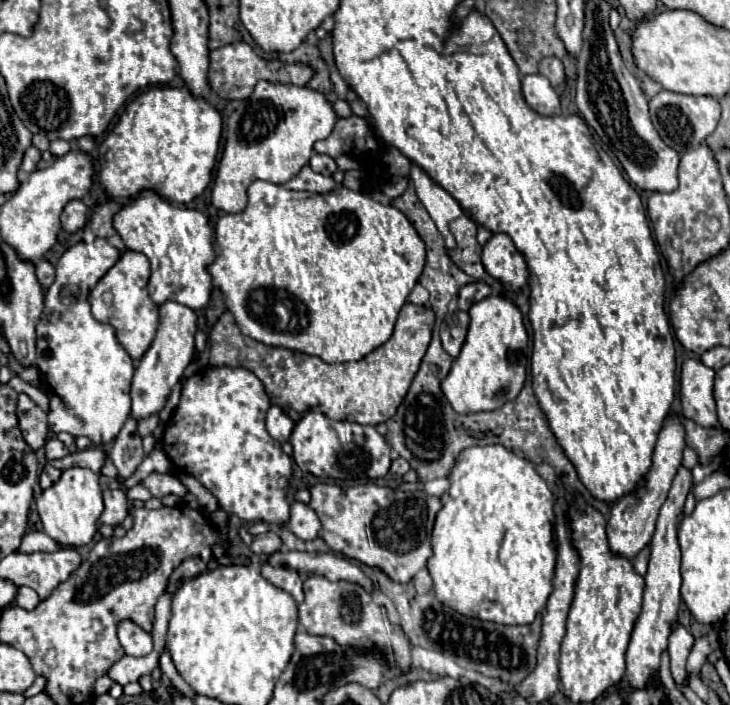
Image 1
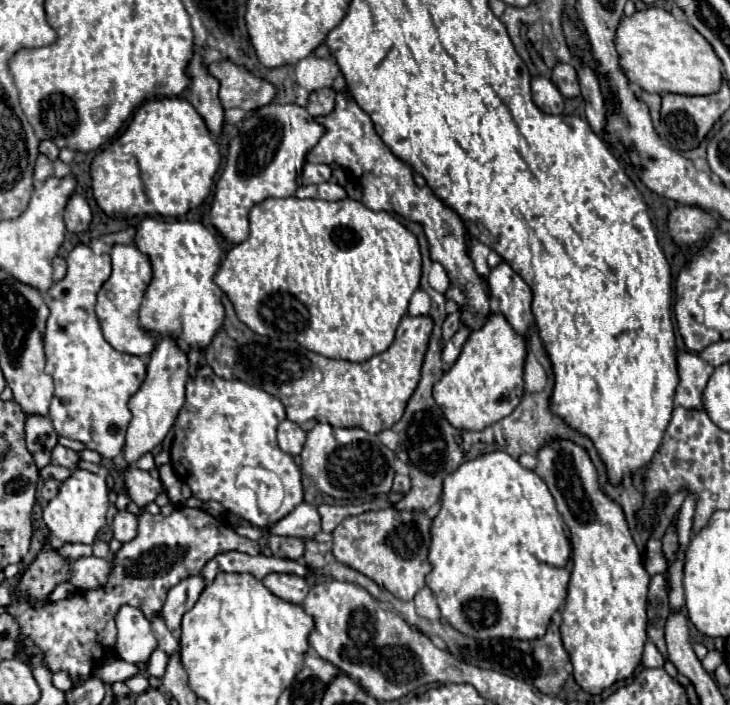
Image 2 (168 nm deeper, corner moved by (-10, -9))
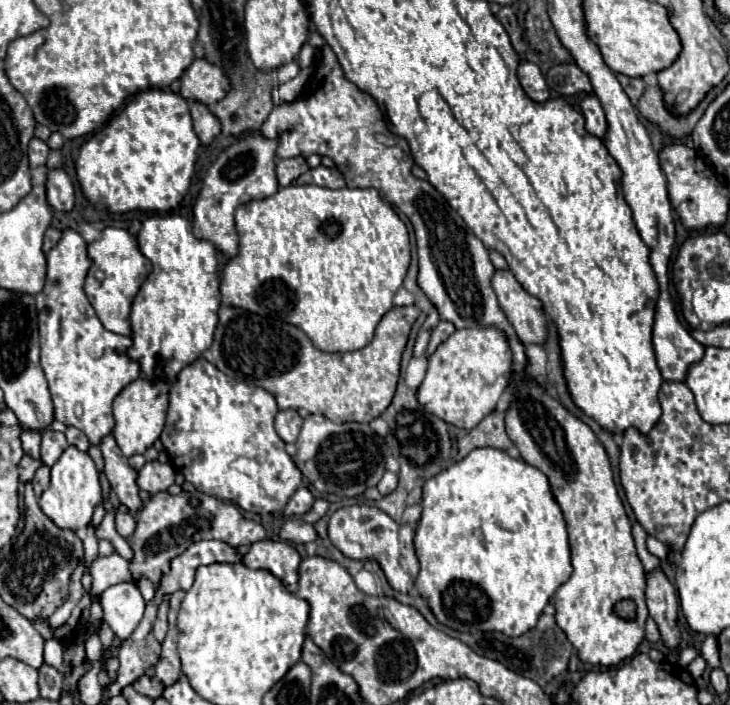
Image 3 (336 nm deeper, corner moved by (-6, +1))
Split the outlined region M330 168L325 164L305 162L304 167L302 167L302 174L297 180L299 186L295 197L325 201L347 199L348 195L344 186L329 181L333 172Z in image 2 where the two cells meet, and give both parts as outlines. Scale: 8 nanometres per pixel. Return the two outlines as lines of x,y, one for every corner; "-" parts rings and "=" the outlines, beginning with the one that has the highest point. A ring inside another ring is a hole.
305,162
302,167
302,174
299,175
297,184
304,187
305,185
319,185
329,181
332,176
332,170
328,165
319,163
=
325,181
319,185
298,186
295,197
299,197
300,199
309,198
325,201
341,201
342,199
348,198
346,193
344,186
335,182

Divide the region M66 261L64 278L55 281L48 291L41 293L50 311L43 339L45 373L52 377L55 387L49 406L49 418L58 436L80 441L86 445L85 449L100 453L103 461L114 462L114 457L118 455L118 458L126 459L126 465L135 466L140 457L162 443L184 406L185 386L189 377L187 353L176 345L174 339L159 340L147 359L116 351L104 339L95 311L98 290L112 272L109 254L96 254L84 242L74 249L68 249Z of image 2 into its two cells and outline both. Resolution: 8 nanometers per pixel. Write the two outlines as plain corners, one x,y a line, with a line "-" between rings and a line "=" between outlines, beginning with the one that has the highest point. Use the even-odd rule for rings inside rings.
87,242
68,249
66,275
41,293
50,313
43,339
45,373
54,382
49,418
61,437
80,441
100,453
103,461
122,457
130,409
128,400
142,386
147,372
147,359
116,351
102,334
96,316
98,290
112,272
109,254
96,254
=
161,339
155,344
154,351
147,357
146,378
140,386
140,389
128,400
128,409
130,409
130,423
128,423
123,454
121,459
126,459
126,465
135,466
140,457
151,452
156,445
160,445
171,431
176,420
176,416
185,403
185,386
188,382
189,362
187,353
182,351
174,342
174,339

